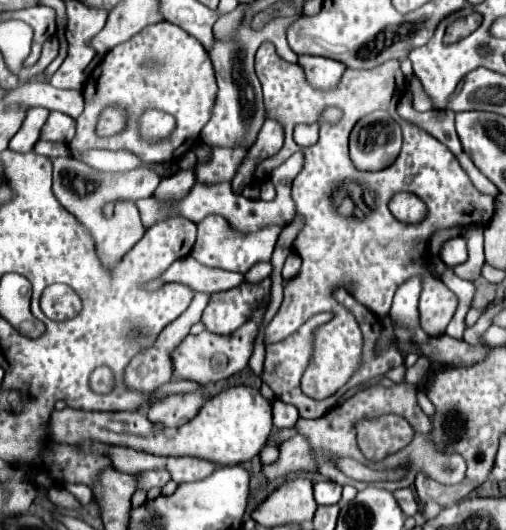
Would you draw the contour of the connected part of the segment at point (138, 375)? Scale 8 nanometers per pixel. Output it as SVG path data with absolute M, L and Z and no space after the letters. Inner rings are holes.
M197 293L197 295L193 297L189 309L187 309L177 321L173 321L173 323L169 325L169 329L165 329L165 331L157 337L155 345L143 349L141 353L137 353L137 355L131 359L131 363L127 365L125 375L123 375L123 381L125 381L125 387L127 387L127 389L131 389L131 391L139 391L139 393L147 393L147 391L155 391L155 389L161 387L163 383L171 381L171 377L173 377L173 369L171 369L171 353L169 353L169 351L171 351L173 347L177 347L179 341L189 333L191 325L195 325L195 323L201 319L201 313L203 313L207 301L209 301L209 295Z

